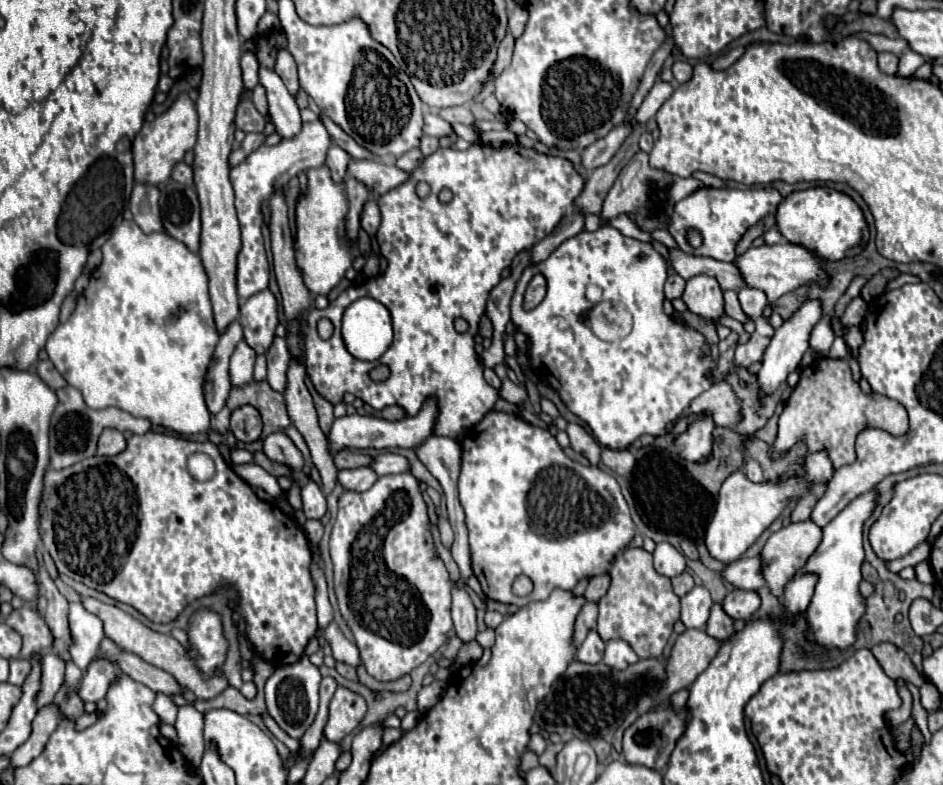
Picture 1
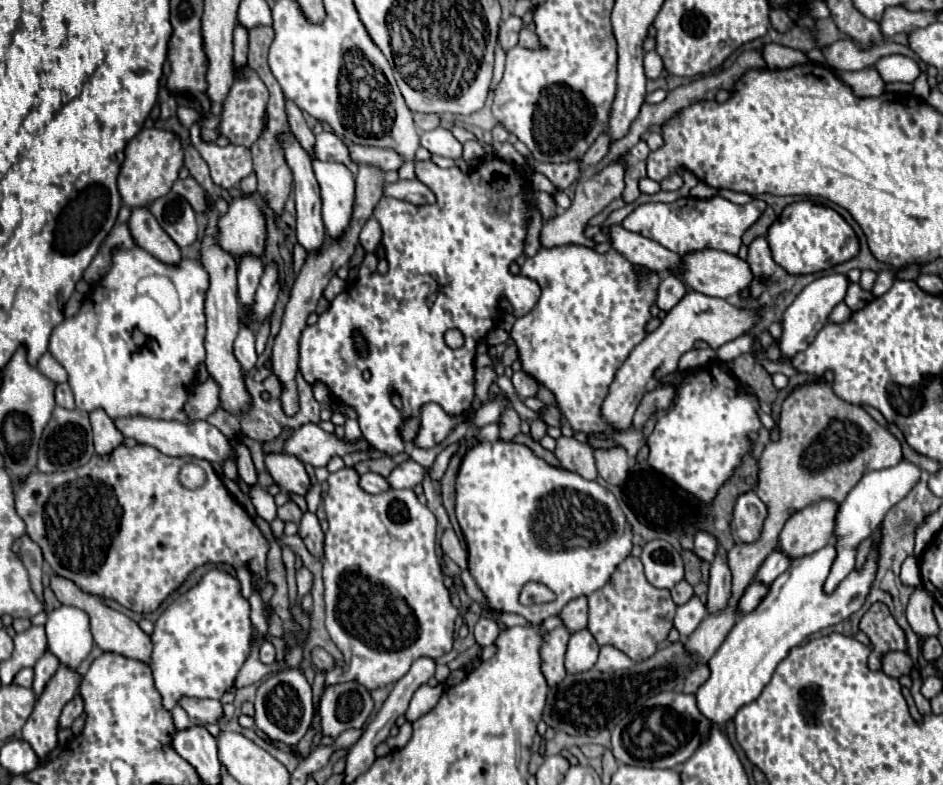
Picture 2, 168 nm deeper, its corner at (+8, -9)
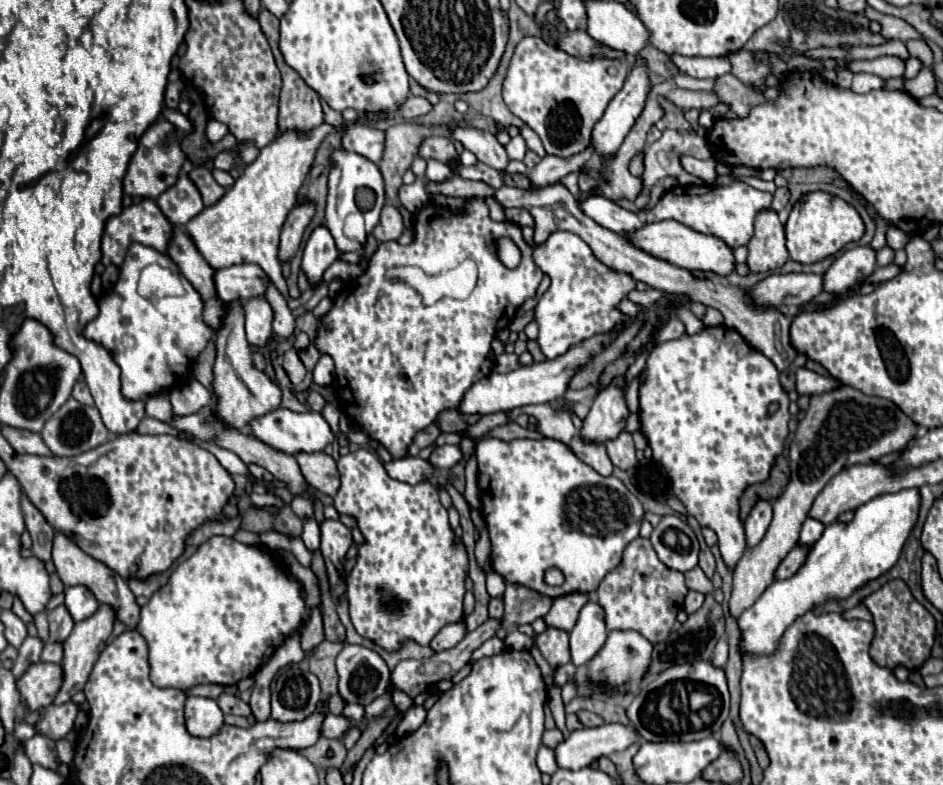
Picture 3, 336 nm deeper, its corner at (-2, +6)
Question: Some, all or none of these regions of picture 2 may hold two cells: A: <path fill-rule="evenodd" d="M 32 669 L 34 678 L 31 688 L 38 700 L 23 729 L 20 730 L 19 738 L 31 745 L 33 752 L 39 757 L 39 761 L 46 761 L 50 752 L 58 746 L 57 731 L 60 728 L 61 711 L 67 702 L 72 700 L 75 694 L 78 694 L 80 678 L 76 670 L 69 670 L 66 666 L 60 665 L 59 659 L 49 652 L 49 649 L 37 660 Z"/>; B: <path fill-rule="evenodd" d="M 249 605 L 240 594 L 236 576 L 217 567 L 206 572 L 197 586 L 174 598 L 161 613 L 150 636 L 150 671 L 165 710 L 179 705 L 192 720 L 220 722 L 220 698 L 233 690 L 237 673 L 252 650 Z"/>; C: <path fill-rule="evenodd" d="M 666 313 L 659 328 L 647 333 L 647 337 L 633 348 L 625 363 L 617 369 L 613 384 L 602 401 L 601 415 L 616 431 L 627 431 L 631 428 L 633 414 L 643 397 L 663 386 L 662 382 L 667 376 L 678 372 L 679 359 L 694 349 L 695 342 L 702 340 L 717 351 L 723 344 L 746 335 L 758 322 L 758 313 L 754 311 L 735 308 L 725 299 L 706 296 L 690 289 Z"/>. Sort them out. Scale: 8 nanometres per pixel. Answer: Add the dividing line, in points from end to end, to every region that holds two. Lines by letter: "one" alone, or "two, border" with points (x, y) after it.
A: two, border (59, 664), (49, 680), (39, 696)
B: two, border (219, 699), (184, 695), (177, 704)
C: one

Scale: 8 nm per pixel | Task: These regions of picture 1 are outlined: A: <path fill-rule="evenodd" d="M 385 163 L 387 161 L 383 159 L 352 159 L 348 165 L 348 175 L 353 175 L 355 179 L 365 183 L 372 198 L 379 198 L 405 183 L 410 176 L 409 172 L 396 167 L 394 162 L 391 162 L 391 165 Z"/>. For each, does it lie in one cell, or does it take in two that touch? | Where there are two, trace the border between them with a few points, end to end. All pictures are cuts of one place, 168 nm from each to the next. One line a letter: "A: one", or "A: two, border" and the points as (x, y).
A: one

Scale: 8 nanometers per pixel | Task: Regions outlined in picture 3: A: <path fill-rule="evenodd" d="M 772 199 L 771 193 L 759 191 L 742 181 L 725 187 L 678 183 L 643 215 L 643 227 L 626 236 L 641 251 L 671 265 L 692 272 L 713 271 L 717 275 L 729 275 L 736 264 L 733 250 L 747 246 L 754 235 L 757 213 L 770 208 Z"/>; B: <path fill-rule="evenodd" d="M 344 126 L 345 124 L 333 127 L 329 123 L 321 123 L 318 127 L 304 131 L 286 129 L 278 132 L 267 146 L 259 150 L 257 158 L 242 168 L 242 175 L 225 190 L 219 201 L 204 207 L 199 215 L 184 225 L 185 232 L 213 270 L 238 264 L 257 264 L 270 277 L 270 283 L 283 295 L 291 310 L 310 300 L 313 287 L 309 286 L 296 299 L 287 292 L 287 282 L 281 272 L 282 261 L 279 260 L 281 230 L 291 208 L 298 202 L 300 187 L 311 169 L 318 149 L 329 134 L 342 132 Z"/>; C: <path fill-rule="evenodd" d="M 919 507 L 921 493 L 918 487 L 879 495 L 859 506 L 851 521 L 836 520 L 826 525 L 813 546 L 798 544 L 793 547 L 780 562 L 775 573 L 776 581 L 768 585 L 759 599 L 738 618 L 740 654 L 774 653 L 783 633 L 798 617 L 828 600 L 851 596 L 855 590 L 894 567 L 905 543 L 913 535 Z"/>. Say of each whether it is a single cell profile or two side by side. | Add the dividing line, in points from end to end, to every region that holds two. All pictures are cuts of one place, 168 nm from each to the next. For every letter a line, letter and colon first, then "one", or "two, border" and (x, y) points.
A: two, border (644, 222), (673, 219), (698, 232), (717, 236), (732, 250)
B: one
C: two, border (811, 546), (802, 564), (793, 574), (776, 580)

